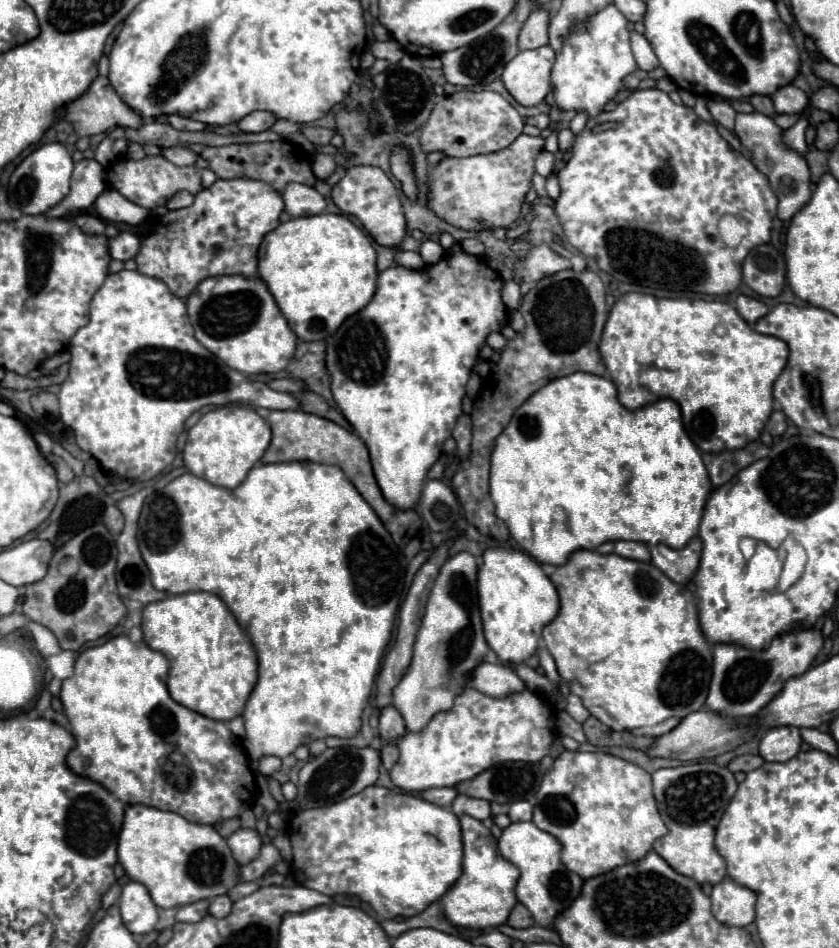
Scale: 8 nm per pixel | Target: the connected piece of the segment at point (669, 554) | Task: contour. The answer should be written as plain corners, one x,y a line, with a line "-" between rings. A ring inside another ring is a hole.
693,538
685,548
675,550
665,544
651,546
651,564
665,572
673,582
685,584
693,580
701,560
701,540

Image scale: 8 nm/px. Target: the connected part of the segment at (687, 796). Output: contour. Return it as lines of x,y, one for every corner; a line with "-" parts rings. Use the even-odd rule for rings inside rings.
689,764
657,770
653,774
653,792
659,814
669,828
669,834
659,838
653,850
679,874
697,880
699,884
717,884
727,876
725,858
715,848
715,828
737,790
737,782
727,768
717,764

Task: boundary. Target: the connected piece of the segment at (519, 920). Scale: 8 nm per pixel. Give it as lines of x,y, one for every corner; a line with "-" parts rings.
517,904
511,910
507,924
513,928
531,928
531,926
535,926
535,920
533,920
533,916
529,916
529,910
523,904

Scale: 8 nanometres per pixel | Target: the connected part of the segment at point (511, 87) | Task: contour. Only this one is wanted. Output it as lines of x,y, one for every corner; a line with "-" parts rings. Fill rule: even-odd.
549,46
519,52
501,76
507,92
521,106
537,106
549,94
549,72
555,62
555,52

